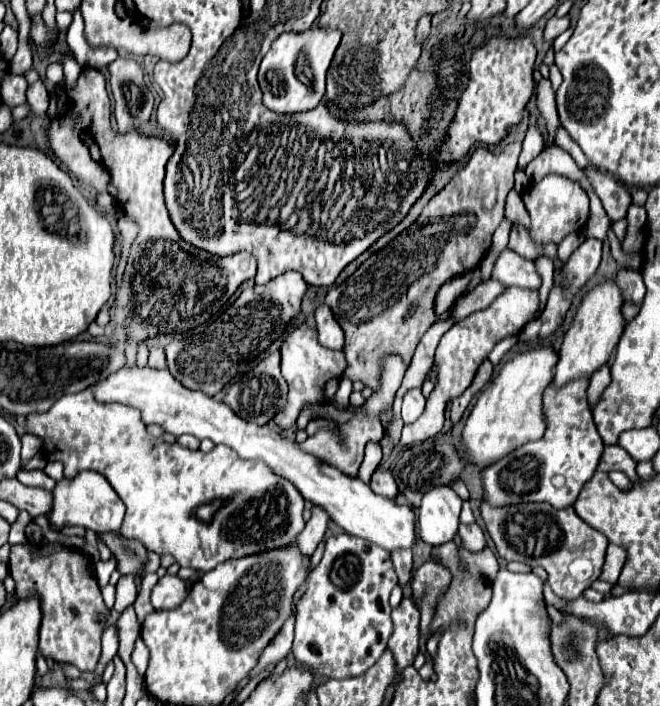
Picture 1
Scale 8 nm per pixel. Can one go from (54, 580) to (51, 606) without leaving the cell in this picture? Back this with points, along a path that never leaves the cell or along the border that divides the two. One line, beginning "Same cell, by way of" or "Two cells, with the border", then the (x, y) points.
Same cell, by way of (51, 593)

